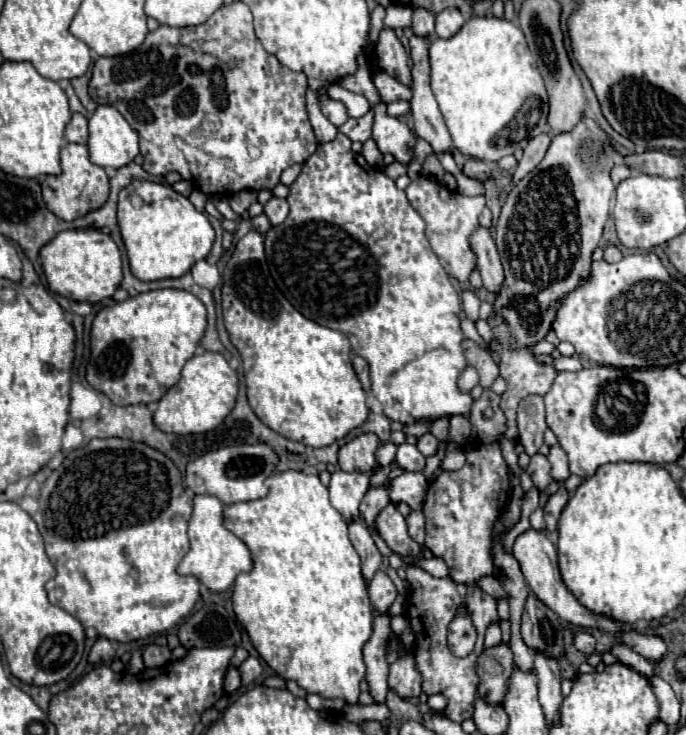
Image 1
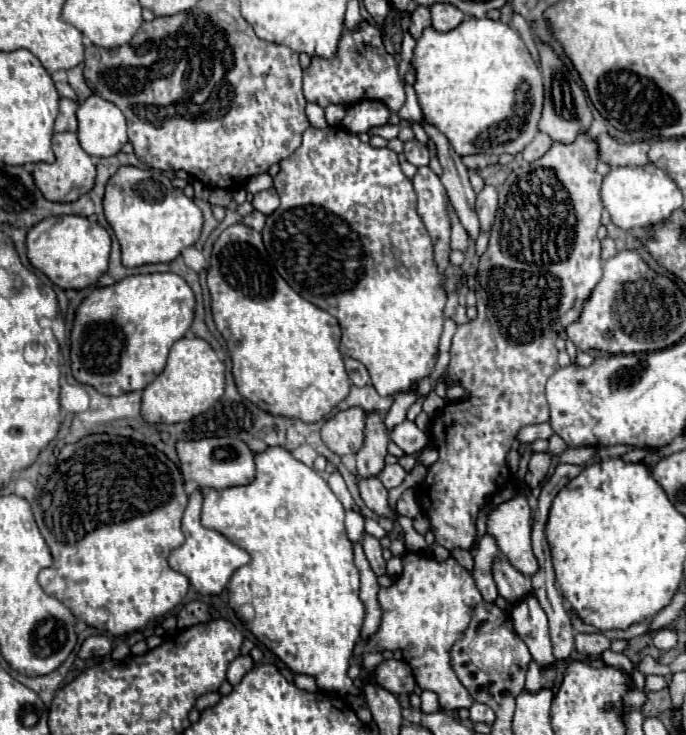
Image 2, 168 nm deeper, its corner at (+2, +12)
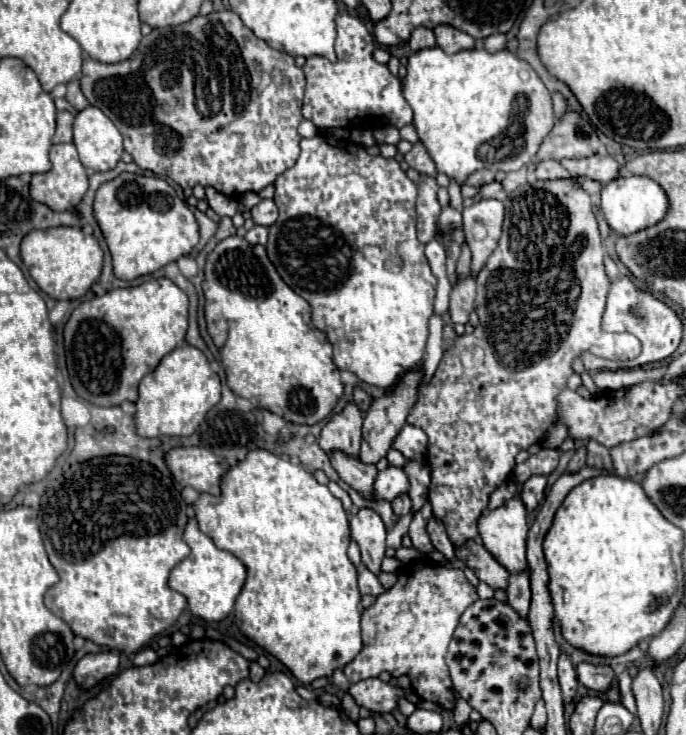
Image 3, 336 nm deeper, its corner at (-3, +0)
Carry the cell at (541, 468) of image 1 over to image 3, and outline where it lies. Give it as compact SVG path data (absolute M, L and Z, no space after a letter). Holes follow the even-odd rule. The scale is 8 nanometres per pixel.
M532 476L522 484L522 500L526 504L526 508L532 512L534 508L540 506L540 502L544 500L544 492L546 492L546 482L548 476Z

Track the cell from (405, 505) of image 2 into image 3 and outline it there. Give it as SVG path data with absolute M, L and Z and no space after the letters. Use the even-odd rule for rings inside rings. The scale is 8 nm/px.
M404 494L404 496L398 496L398 498L392 502L392 508L394 508L394 514L396 514L396 516L406 516L406 514L410 514L410 510L412 510L412 502L410 502L410 498Z

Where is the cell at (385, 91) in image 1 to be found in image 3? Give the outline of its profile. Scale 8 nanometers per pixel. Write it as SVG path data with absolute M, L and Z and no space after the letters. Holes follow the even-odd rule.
M340 14L336 20L338 40L336 56L338 62L330 64L326 58L308 58L304 64L306 74L306 96L302 114L312 120L316 128L378 128L384 124L404 128L412 124L412 108L402 96L400 80L390 74L388 66L378 64L372 54L376 40L368 32L366 24L358 16Z

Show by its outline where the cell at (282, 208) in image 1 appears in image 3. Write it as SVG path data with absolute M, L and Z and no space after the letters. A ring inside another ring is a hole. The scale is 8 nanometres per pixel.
M262 200L258 206L254 206L252 220L260 226L272 226L278 220L278 208L274 200Z

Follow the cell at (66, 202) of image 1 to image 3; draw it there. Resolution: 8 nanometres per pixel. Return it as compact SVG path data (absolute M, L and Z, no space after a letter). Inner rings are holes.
M56 144L56 146L52 146L50 148L50 162L52 162L52 170L32 176L30 196L36 202L42 202L42 204L46 204L48 208L52 208L56 212L76 208L80 204L80 200L84 198L86 190L88 190L88 174L86 174L86 168L82 166L82 162L78 158L76 146L74 144Z

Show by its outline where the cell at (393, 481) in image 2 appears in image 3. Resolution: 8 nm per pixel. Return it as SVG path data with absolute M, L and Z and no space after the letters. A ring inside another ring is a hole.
M388 466L384 472L378 472L378 478L374 482L374 490L380 498L392 502L394 498L398 498L402 494L408 494L410 482L408 482L408 476L404 474L404 470Z

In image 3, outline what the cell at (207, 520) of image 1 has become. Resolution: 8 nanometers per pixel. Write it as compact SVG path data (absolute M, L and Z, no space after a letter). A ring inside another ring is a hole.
M196 518L188 520L188 526L184 530L184 542L190 546L190 556L170 572L168 586L188 598L188 606L194 616L206 622L218 622L230 614L234 600L240 594L246 580L246 566L234 554L216 548L210 536L200 532Z

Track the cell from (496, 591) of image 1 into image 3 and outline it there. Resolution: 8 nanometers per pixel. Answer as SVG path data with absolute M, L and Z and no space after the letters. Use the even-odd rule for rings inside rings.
M432 518L432 520L428 522L428 534L430 534L432 546L434 546L438 552L442 552L446 560L456 562L456 550L454 550L454 546L452 546L452 542L448 540L446 530L444 530L444 524L442 524L440 520Z

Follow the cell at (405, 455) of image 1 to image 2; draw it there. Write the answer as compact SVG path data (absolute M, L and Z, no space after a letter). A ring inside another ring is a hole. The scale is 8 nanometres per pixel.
M405 420L399 426L395 426L389 436L401 450L405 450L405 454L417 454L427 444L427 434L423 430L419 430L415 426L415 422L411 422L411 420Z

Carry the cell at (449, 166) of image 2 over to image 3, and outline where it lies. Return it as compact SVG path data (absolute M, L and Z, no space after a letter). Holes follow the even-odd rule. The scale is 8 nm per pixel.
M450 180L450 186L448 186L448 192L450 192L450 206L454 206L458 212L462 212L462 186L456 182L456 180Z

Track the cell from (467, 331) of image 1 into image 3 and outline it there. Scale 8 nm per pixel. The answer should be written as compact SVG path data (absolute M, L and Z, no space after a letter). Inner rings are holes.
M476 200L472 206L464 208L464 234L466 244L472 250L472 266L470 276L478 276L484 268L488 256L498 246L502 220L504 220L504 204L500 200Z

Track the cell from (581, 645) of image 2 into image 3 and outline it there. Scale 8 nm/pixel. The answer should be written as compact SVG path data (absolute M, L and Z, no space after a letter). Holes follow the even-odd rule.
M580 662L576 666L578 672L578 682L584 684L590 690L606 690L614 682L614 670L606 664L588 664Z

